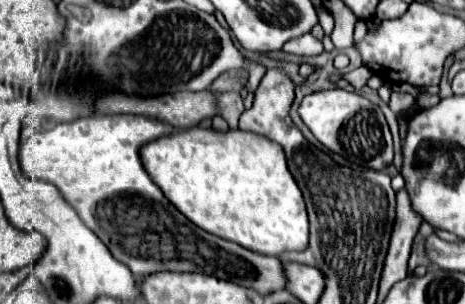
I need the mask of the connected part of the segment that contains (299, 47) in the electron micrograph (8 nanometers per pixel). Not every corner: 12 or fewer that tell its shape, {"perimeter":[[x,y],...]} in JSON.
{"perimeter":[[311,32],[289,40],[285,52],[315,56],[323,52],[321,40]]}

